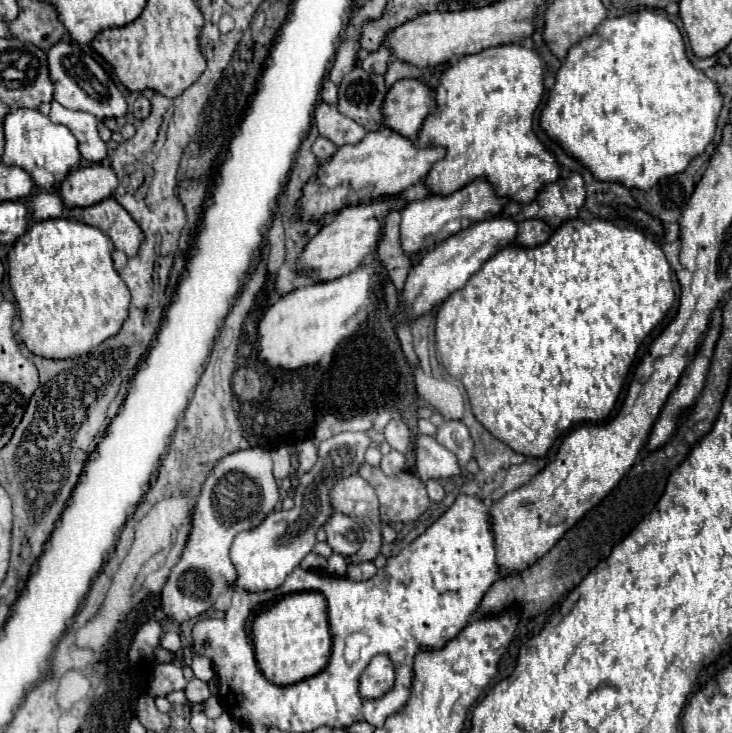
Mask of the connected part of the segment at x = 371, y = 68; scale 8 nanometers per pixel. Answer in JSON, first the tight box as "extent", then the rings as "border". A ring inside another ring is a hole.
{"extent":[360,46,392,74],"border":[[[380,46],[376,52],[370,52],[364,56],[364,60],[360,62],[360,66],[366,70],[366,72],[374,72],[374,74],[384,74],[388,70],[388,62],[392,58],[392,52],[390,48],[386,46]]]}

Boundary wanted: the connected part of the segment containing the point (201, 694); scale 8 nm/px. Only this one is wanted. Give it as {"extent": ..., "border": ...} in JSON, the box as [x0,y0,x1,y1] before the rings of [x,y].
{"extent":[185,680,211,702],"border":[[[190,680],[185,690],[185,696],[192,702],[204,702],[208,698],[208,694],[211,694],[208,684],[202,682],[202,680]]]}

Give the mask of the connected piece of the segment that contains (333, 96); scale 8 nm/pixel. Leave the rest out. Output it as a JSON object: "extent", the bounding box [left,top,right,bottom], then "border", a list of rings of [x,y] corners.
{"extent":[320,80,338,104],"border":[[[324,80],[324,84],[322,84],[322,92],[320,92],[320,96],[322,96],[322,100],[324,102],[328,102],[328,104],[336,104],[338,102],[338,88],[336,88],[336,84],[332,82],[332,80]]]}

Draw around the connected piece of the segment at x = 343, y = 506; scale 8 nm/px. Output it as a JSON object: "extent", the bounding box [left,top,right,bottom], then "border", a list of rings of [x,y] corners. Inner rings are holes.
{"extent":[332,476,382,564],"border":[[[348,476],[340,480],[332,492],[334,510],[346,512],[350,518],[364,524],[364,542],[362,548],[350,556],[352,564],[374,560],[380,554],[382,528],[378,514],[378,496],[374,488],[362,476]]]}

